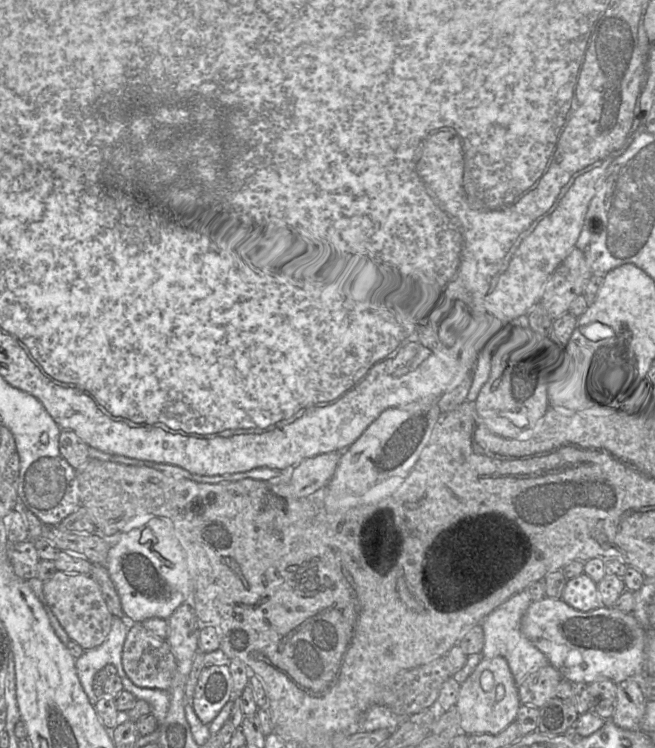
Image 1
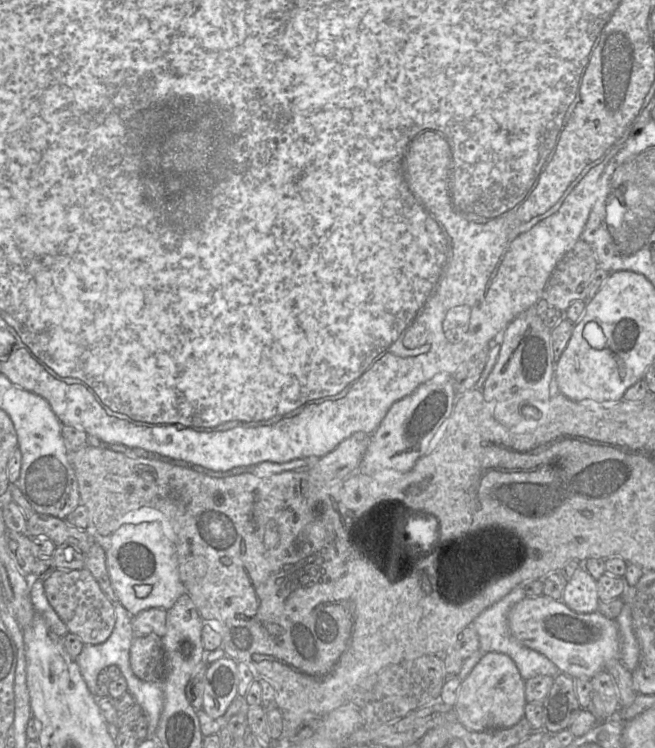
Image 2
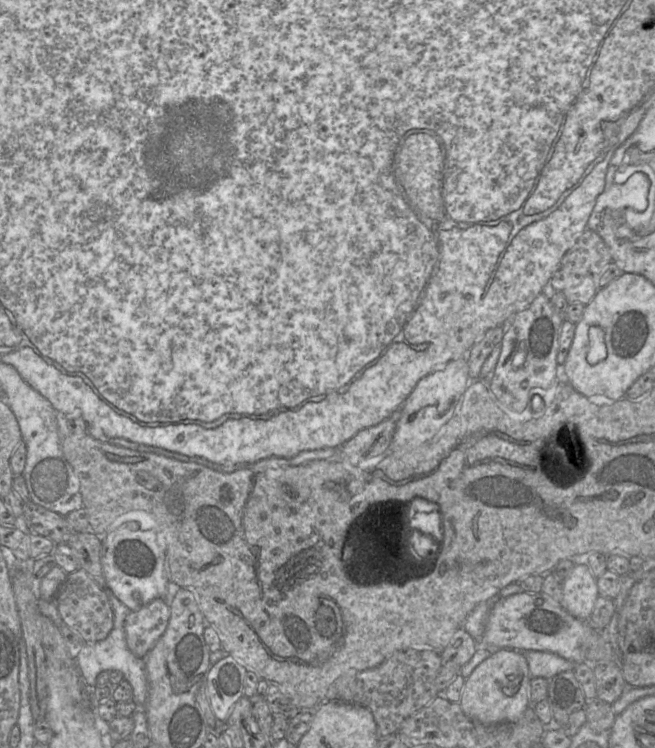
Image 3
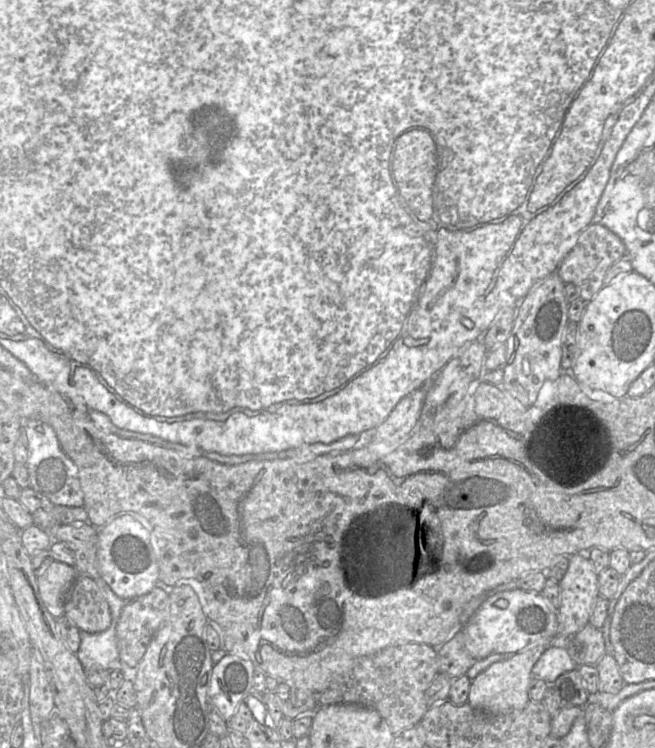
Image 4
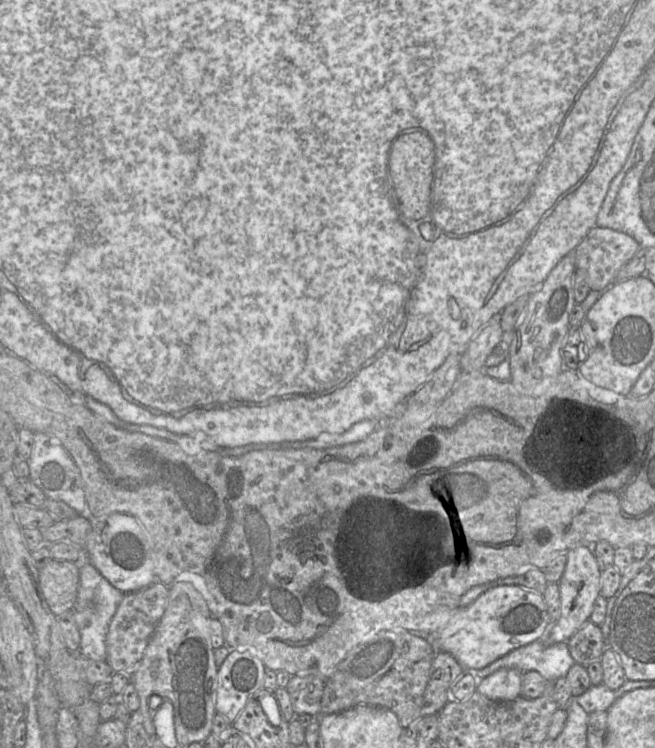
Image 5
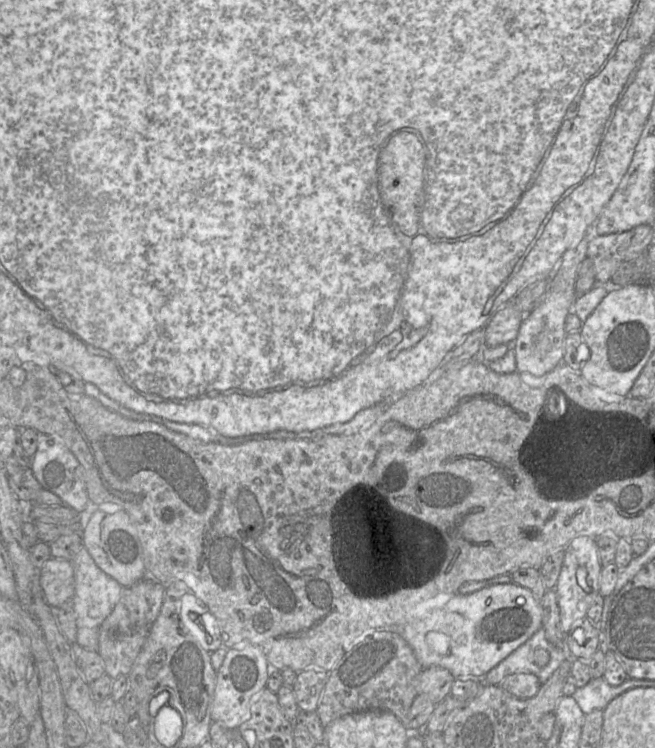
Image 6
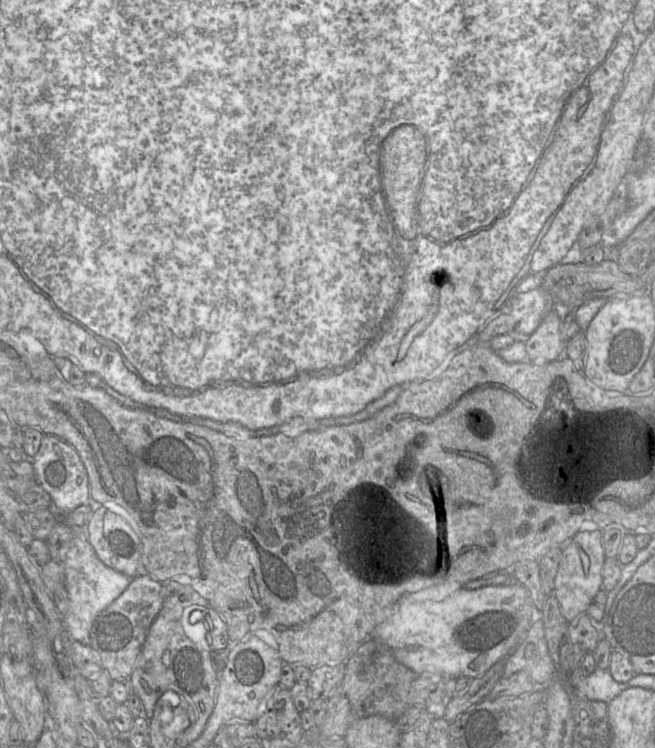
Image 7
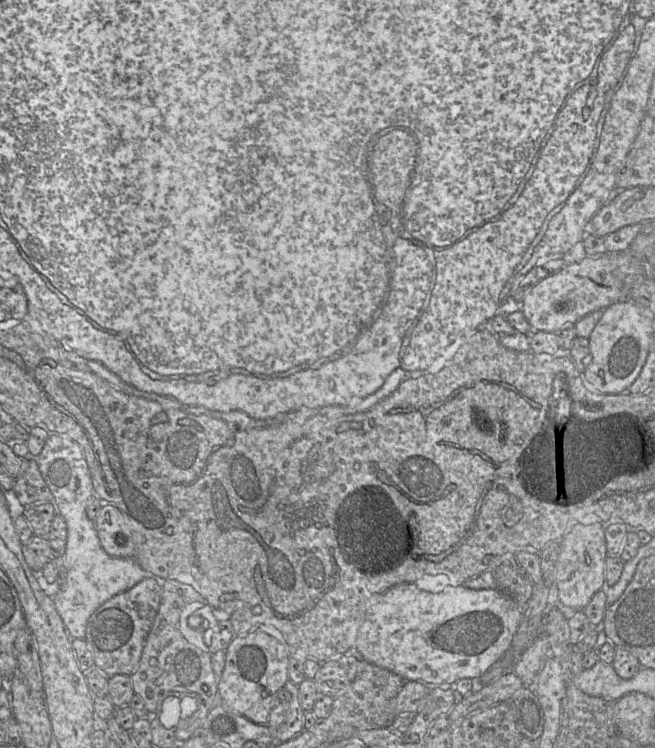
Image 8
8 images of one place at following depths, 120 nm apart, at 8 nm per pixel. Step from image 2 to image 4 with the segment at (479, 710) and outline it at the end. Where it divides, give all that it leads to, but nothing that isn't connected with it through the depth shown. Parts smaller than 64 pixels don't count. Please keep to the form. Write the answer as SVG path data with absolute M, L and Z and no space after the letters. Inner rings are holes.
M548 645L528 647L524 651L491 664L471 681L467 702L475 709L493 715L505 715L524 708L530 701L528 687L532 679L532 668L548 647Z

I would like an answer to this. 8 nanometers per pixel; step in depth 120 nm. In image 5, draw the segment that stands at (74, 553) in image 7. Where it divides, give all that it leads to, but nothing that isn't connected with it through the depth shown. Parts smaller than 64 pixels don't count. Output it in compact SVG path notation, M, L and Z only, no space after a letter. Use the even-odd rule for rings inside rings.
M83 560L79 567L79 590L74 606L75 621L80 633L78 652L86 658L95 661L106 661L106 635L109 624L124 593L112 586L88 560Z

